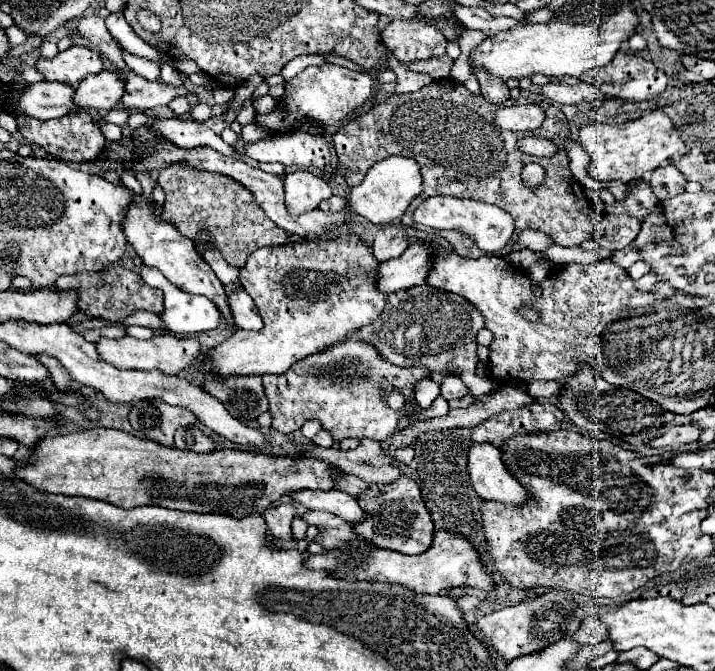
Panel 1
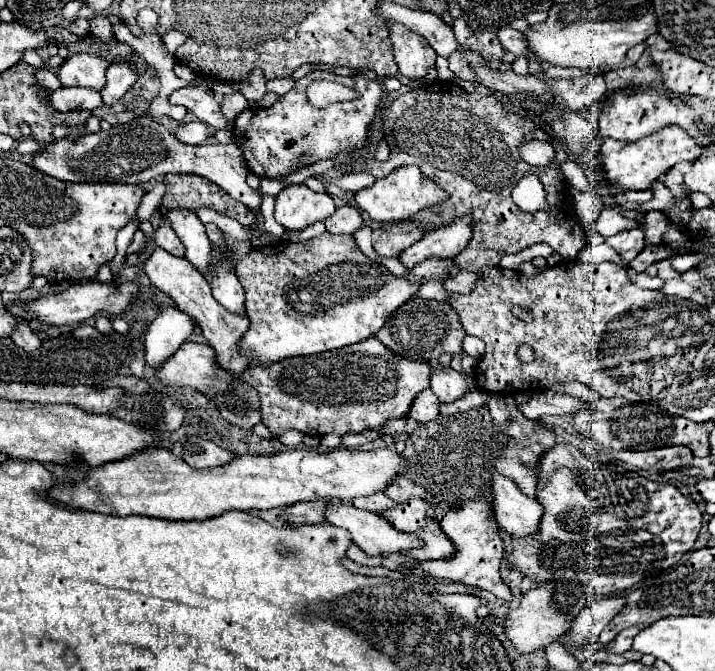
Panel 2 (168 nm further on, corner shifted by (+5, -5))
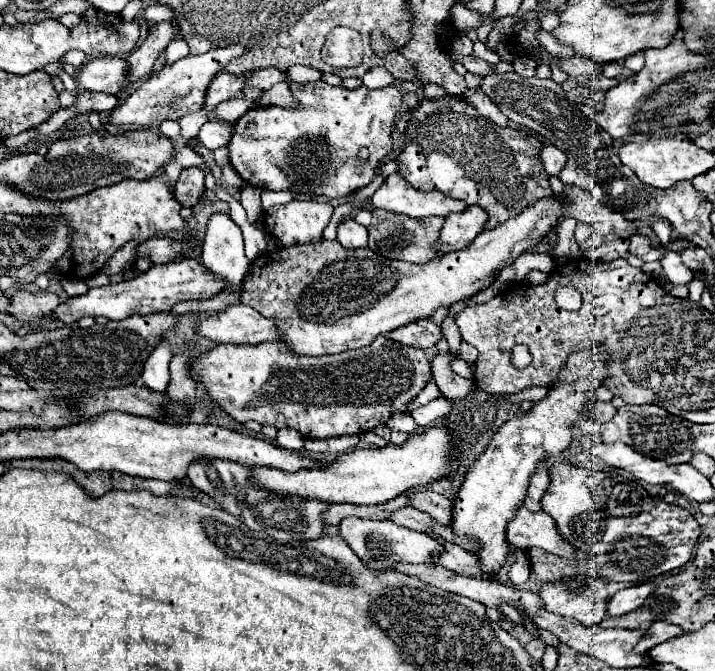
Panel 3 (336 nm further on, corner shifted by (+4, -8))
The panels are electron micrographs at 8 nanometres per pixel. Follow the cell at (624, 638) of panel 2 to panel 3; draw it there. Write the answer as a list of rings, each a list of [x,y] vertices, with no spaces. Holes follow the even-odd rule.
[[[656,621],[656,625],[652,625],[646,631],[646,635],[636,643],[636,651],[648,651],[648,647],[654,647],[670,637],[676,637],[676,635],[682,635],[682,629],[678,625]]]

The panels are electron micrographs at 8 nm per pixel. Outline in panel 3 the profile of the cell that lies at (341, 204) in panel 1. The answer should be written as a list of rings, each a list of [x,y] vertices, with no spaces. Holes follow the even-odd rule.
[[[346,217],[338,223],[338,241],[346,247],[346,249],[358,249],[358,247],[366,247],[368,245],[368,231],[364,225],[356,223],[354,219]]]

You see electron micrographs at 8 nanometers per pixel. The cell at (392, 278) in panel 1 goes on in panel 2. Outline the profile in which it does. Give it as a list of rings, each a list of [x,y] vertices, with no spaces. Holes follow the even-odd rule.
[[[459,216],[453,222],[427,232],[419,242],[409,246],[399,256],[399,260],[411,270],[429,256],[455,258],[467,246],[471,236],[473,236],[471,216]]]

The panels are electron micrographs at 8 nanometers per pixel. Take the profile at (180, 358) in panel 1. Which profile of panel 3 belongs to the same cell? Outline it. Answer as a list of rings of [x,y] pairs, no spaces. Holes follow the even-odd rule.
[[[380,335],[368,347],[324,357],[288,353],[286,345],[280,341],[262,345],[216,345],[214,349],[192,359],[190,373],[194,381],[204,385],[208,397],[238,423],[254,419],[260,425],[274,425],[276,429],[290,427],[296,429],[304,439],[326,439],[372,431],[380,423],[384,425],[390,415],[400,411],[404,413],[432,375],[422,349],[404,347],[388,341],[384,335]]]

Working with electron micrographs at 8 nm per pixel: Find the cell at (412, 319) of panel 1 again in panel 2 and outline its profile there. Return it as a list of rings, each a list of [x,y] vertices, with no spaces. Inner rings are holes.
[[[413,298],[407,304],[403,304],[399,310],[393,312],[393,316],[387,320],[387,324],[375,334],[389,350],[393,350],[399,356],[411,358],[411,360],[431,360],[439,358],[443,352],[455,354],[461,352],[461,340],[465,336],[465,330],[459,322],[457,312],[441,302],[435,300],[423,300]]]

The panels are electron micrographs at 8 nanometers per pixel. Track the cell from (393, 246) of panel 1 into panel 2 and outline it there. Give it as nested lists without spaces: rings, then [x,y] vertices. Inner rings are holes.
[[[415,220],[377,224],[373,228],[373,248],[383,258],[399,258],[399,254],[423,238],[423,226]]]

